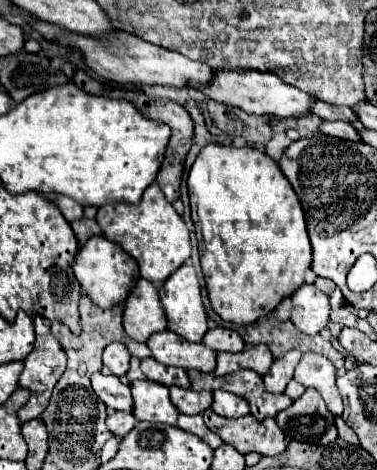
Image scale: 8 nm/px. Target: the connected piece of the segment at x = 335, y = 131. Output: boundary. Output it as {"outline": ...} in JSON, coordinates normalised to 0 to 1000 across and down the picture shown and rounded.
{"outline":[[[851,257],[846,279],[857,287],[878,287],[878,291],[899,291],[899,296],[926,296],[926,300],[947,300],[952,296],[947,274],[936,274],[915,257]]]}

